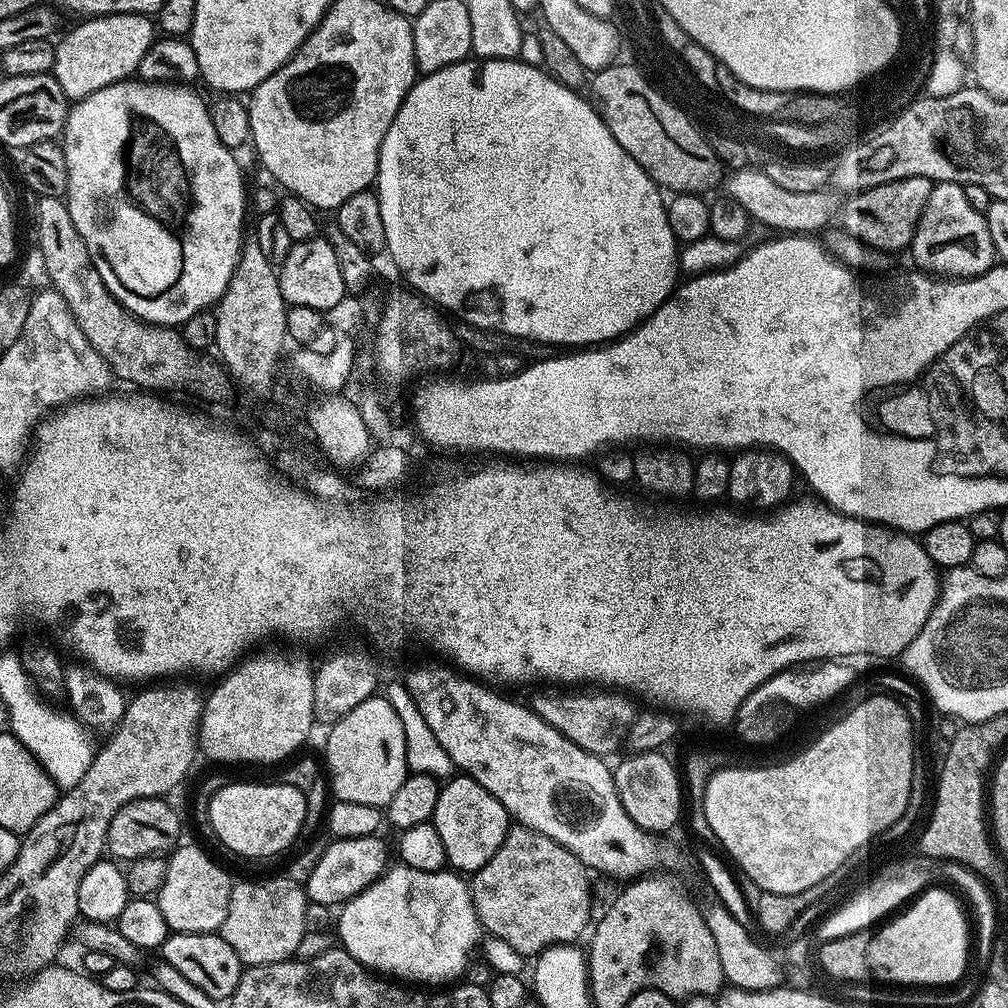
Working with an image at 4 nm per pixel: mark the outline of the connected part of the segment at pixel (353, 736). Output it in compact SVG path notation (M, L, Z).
M383 694L366 698L366 702L358 702L350 714L335 721L328 732L328 741L324 744L324 760L326 772L332 775L332 796L346 802L362 802L362 806L374 806L383 809L398 794L398 786L410 774L406 758L406 737L402 730L401 719L394 712L393 706Z

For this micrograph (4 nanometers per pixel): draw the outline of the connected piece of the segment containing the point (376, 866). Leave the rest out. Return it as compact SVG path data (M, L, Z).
M379 835L349 840L333 839L322 858L318 858L318 866L314 866L307 878L306 891L309 901L313 904L340 906L345 900L354 898L362 890L366 890L366 886L373 884L390 864L388 852L380 839Z

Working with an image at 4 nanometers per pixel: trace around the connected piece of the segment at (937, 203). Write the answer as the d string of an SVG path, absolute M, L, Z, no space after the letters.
M954 182L933 183L910 245L911 252L916 263L913 265L937 278L980 276L991 270L998 260L994 242L990 242L990 226L986 226L984 213L970 206L964 185Z

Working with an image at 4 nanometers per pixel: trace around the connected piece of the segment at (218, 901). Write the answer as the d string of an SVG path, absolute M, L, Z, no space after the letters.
M181 843L179 847L175 849L167 857L168 861L168 869L166 870L166 882L162 882L162 890L157 892L154 899L156 905L162 910L162 918L166 918L166 922L168 923L169 929L172 932L210 932L215 933L222 926L222 922L226 918L226 910L230 906L230 894L232 893L232 886L234 883L233 877L228 877L228 872L223 868L220 864L215 864L214 861L211 860L210 857L207 856L206 853L203 852L200 848L195 848L192 844L184 844Z

